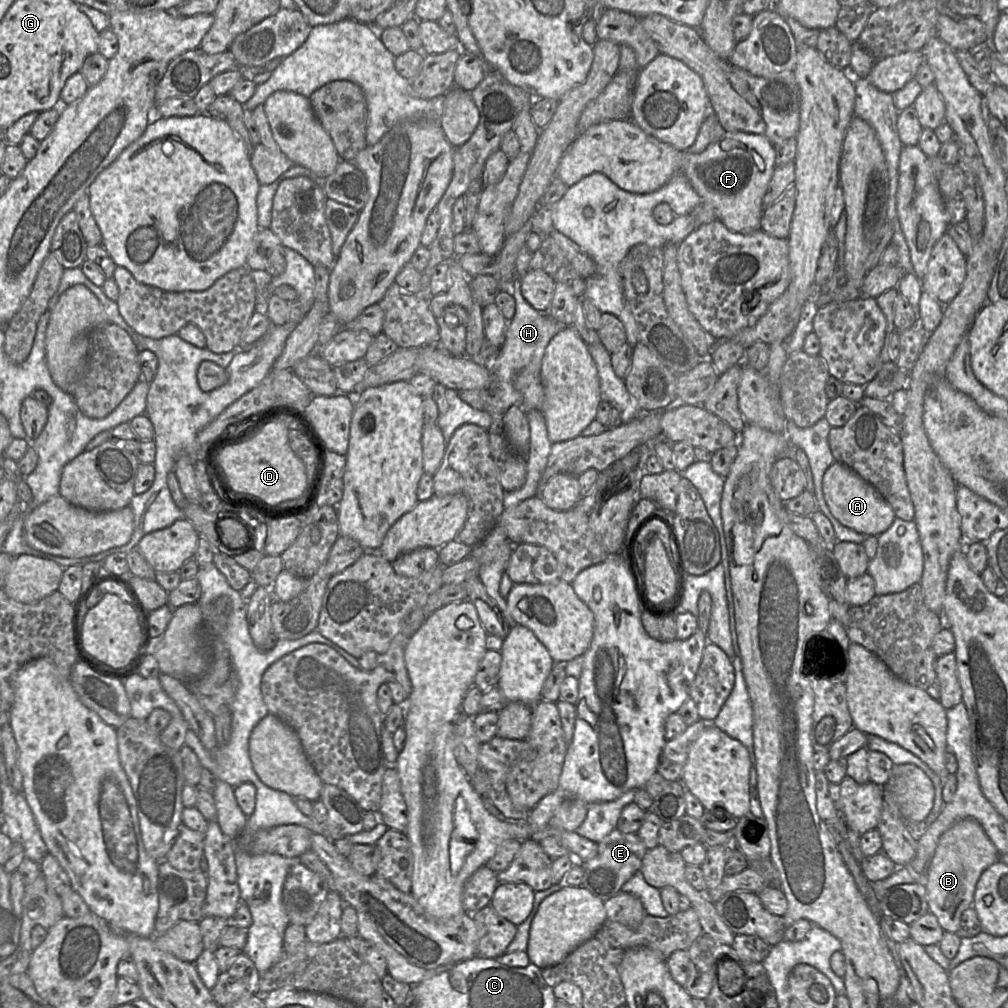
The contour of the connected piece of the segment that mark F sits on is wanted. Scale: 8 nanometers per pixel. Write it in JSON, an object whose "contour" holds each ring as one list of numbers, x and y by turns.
{"contour":[[610,120,588,128,577,136,561,158,555,177,571,187,593,173,605,174,614,184,633,194,648,194,663,187,676,173,683,173,702,203,711,206,716,219,728,229,739,233,752,233,761,228,763,197,773,176,775,164,774,144,760,134,726,131,717,142,711,143,702,153,680,152,669,144,647,134,633,120]]}

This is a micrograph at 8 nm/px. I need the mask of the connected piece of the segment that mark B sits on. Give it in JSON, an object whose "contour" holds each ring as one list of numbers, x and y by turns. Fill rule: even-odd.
{"contour":[[973,818,956,822,944,832,936,847,928,869,926,901,929,912,946,932,957,933,961,914,972,907,977,881,982,872,1000,860,1000,853,986,835,982,826]]}

